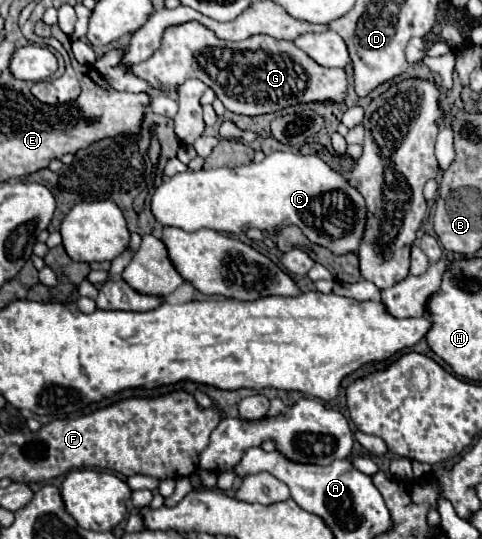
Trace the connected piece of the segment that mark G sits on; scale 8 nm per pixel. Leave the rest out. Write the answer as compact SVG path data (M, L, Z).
M197 21L169 27L161 47L153 57L135 65L133 73L163 91L177 89L187 79L201 79L217 93L217 99L227 111L241 115L263 115L309 101L343 101L347 91L347 75L343 69L321 67L291 41L277 41L265 35L239 43L221 41Z

